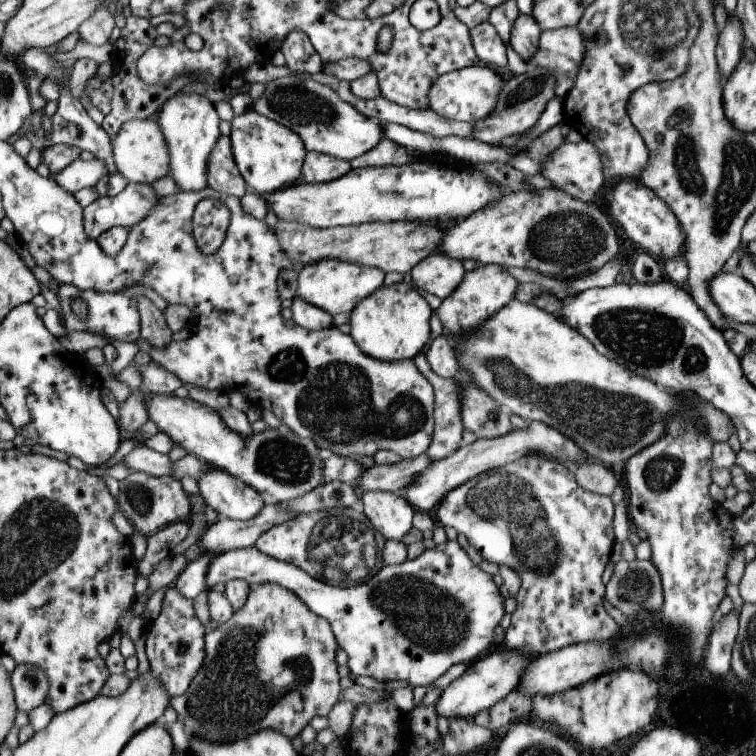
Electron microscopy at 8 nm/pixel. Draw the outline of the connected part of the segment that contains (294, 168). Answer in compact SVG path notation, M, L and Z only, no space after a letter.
M254 109L248 110L232 119L230 137L234 162L248 190L266 196L280 188L292 186L302 176L302 166L308 151L300 137L279 122L262 116Z

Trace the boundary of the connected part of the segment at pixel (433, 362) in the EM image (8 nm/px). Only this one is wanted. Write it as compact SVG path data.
M437 330L430 341L426 352L426 358L432 370L442 378L455 378L460 372L454 350L448 342L447 335Z

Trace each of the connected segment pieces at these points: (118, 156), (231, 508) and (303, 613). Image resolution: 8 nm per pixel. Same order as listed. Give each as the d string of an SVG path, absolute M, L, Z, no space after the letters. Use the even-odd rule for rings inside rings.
M156 116L151 119L136 119L124 122L120 132L111 138L112 150L114 150L114 165L129 182L142 184L152 184L170 172L170 152L164 140L164 134L158 126Z
M218 468L198 478L198 490L205 504L216 510L219 518L252 520L265 504L260 493Z
M266 582L249 585L249 588L246 604L236 610L228 622L205 634L206 658L188 690L170 698L170 707L176 710L189 735L194 734L206 742L236 742L264 729L276 730L293 739L312 718L326 717L341 697L341 678L336 664L339 646L330 623L280 584Z

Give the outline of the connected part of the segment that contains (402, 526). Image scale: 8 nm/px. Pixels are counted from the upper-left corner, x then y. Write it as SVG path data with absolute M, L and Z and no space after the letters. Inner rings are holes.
M366 490L362 494L360 507L372 526L384 535L385 540L402 541L404 534L412 530L416 511L403 496L382 490Z

